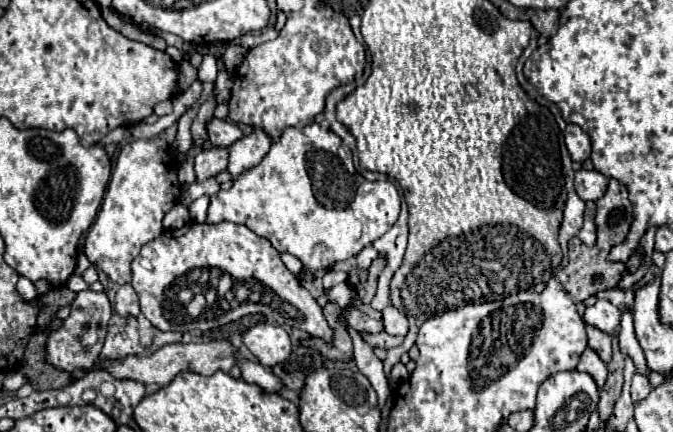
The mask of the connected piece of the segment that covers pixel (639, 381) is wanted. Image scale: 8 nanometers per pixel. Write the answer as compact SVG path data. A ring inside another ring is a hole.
M635 373L633 385L631 385L631 397L633 397L633 401L635 401L635 403L637 403L637 401L643 401L643 399L649 395L649 391L651 391L649 379L643 377L643 375L639 375L639 373Z

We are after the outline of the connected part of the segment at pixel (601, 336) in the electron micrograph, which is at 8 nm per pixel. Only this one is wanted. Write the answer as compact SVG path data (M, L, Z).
M587 325L587 339L589 339L589 347L597 351L597 355L609 363L611 361L611 335L605 331L599 331L597 327Z

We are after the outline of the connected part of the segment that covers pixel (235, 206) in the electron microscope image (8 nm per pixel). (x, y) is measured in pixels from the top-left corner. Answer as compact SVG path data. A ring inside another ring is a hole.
M313 123L305 129L287 127L287 131L283 131L281 139L271 145L269 153L257 167L235 179L229 191L215 193L207 211L207 223L231 221L245 225L259 237L269 239L279 253L291 253L299 257L307 269L317 271L331 267L337 261L355 257L363 247L387 233L399 217L399 205L401 197L391 181L371 183L361 179L353 167L351 151L341 143L341 139Z

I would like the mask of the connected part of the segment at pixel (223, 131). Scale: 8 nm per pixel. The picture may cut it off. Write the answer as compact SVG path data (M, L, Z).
M213 119L209 125L207 125L207 133L209 133L209 141L215 145L215 147L231 147L235 141L239 141L243 137L241 129L235 125L235 123L229 123L229 121L219 121L219 119Z

